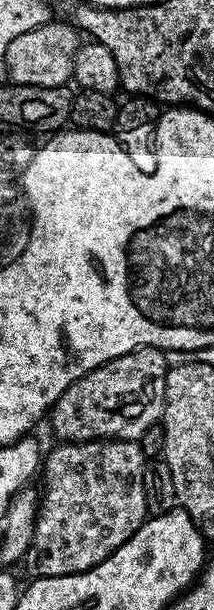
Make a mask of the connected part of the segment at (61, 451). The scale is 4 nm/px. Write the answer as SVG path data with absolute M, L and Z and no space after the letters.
M87 440L86 442L82 442L81 444L74 443L57 443L57 448L53 450L52 453L45 455L42 460L42 468L44 474L44 492L42 488L42 495L38 500L38 511L36 514L36 525L34 526L34 530L32 531L32 541L30 542L30 546L28 547L28 555L26 557L26 565L28 564L28 568L33 573L31 574L33 577L39 578L41 576L69 576L70 574L78 574L79 572L89 572L91 568L94 566L98 566L98 562L102 562L105 560L107 556L114 550L118 550L118 546L122 546L125 542L130 539L130 537L142 527L145 522L146 517L149 515L148 507L146 506L146 494L144 493L144 465L146 463L146 457L142 449L140 449L139 443L135 440Z

